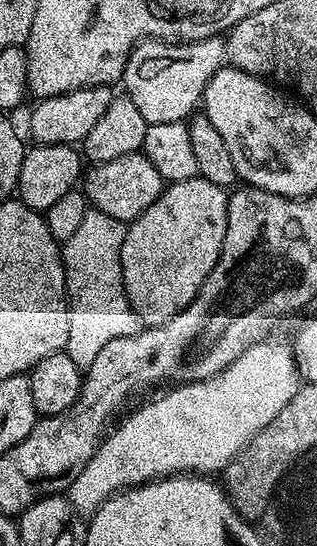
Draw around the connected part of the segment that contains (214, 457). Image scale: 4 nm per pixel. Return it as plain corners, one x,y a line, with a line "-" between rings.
272,342
258,343
235,354
223,371
207,374
204,381
167,390
167,395
152,400
118,428
115,426
68,488
68,498
75,509
93,513
119,491
151,479
179,473
221,472
298,392
300,376
291,344

